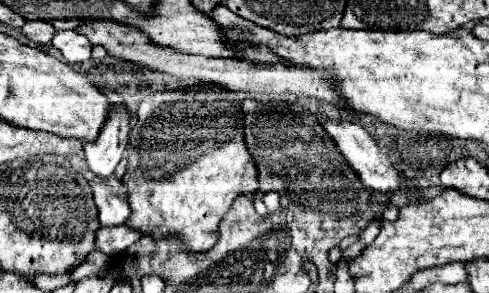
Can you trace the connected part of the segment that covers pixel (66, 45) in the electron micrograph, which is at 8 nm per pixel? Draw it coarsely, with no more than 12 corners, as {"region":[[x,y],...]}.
{"region":[[56,31],[52,45],[70,63],[90,59],[82,33]]}

